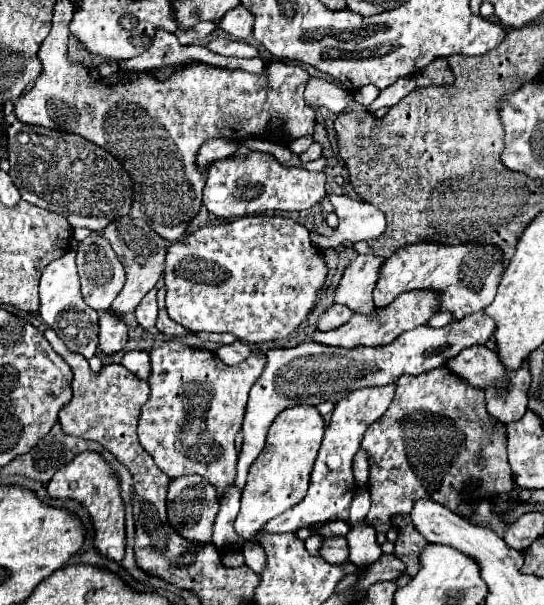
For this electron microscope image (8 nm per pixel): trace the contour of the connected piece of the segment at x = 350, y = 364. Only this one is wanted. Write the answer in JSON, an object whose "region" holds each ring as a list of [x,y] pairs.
{"region":[[[472,313],[440,329],[424,325],[424,327],[406,331],[400,335],[400,339],[394,339],[386,347],[344,349],[344,347],[330,347],[316,341],[306,341],[292,349],[270,349],[264,355],[266,367],[262,375],[256,379],[256,383],[252,385],[250,397],[248,397],[248,407],[244,415],[244,427],[242,427],[244,445],[238,455],[238,471],[236,471],[238,487],[244,487],[248,467],[260,455],[266,441],[266,431],[280,411],[300,403],[306,403],[306,405],[318,405],[322,401],[338,403],[340,399],[344,399],[356,389],[396,383],[404,373],[420,375],[428,369],[442,367],[450,359],[454,359],[464,347],[484,345],[492,337],[492,333],[494,333],[494,321],[490,321],[490,317],[486,317],[484,313]]]}

